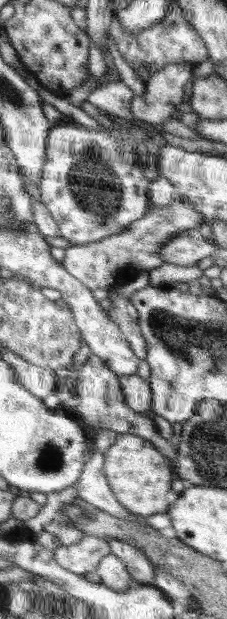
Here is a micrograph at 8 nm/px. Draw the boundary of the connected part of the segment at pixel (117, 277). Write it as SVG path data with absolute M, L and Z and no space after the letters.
M178 196L167 207L151 205L141 219L134 221L121 233L88 244L72 244L64 250L62 266L91 291L119 287L133 281L138 272L163 265L164 261L160 256L162 243L180 231L199 228L202 223L209 222Z

